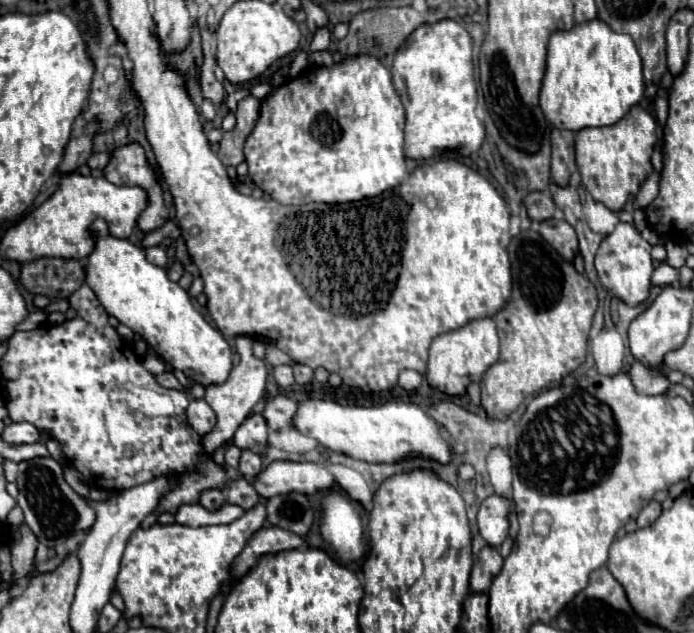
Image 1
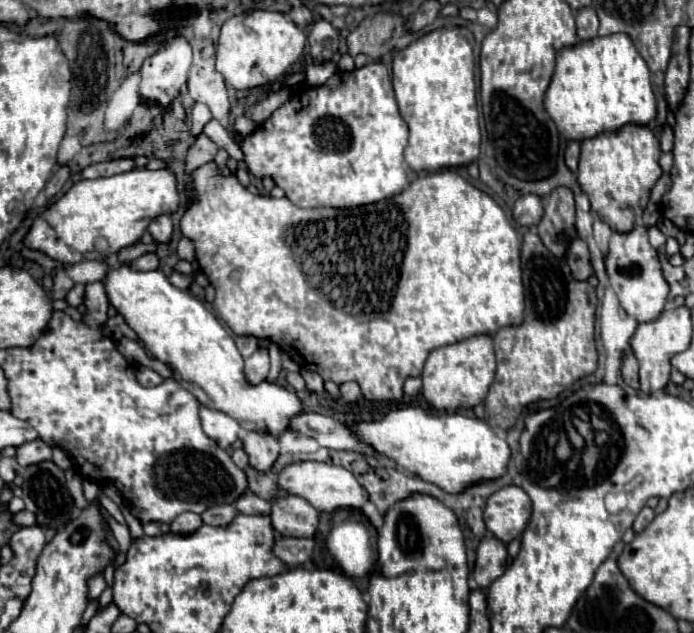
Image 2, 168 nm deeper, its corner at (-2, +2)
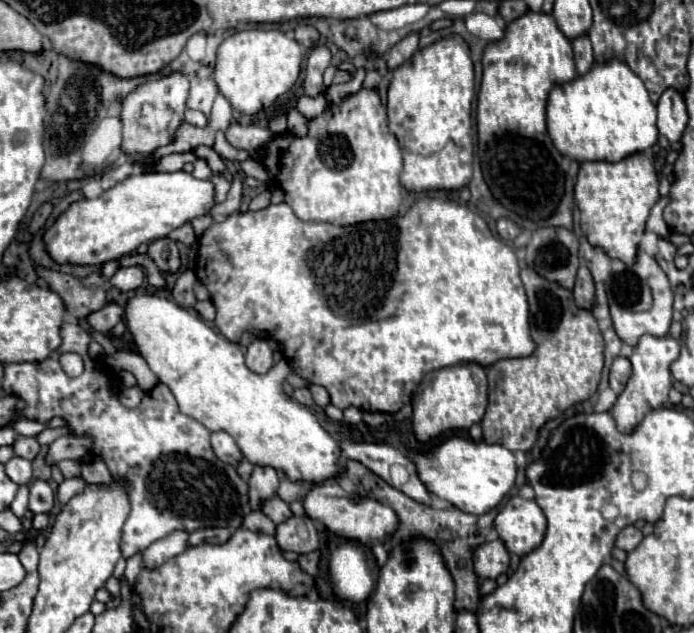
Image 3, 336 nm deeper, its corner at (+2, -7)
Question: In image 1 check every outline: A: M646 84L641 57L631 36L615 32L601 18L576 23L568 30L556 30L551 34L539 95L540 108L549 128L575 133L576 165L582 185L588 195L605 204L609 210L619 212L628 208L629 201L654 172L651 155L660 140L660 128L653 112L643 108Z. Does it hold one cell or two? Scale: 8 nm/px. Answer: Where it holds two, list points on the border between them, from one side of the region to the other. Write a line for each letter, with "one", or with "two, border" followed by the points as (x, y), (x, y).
A: two, border (642, 104), (635, 103), (613, 123), (582, 127), (575, 133)

